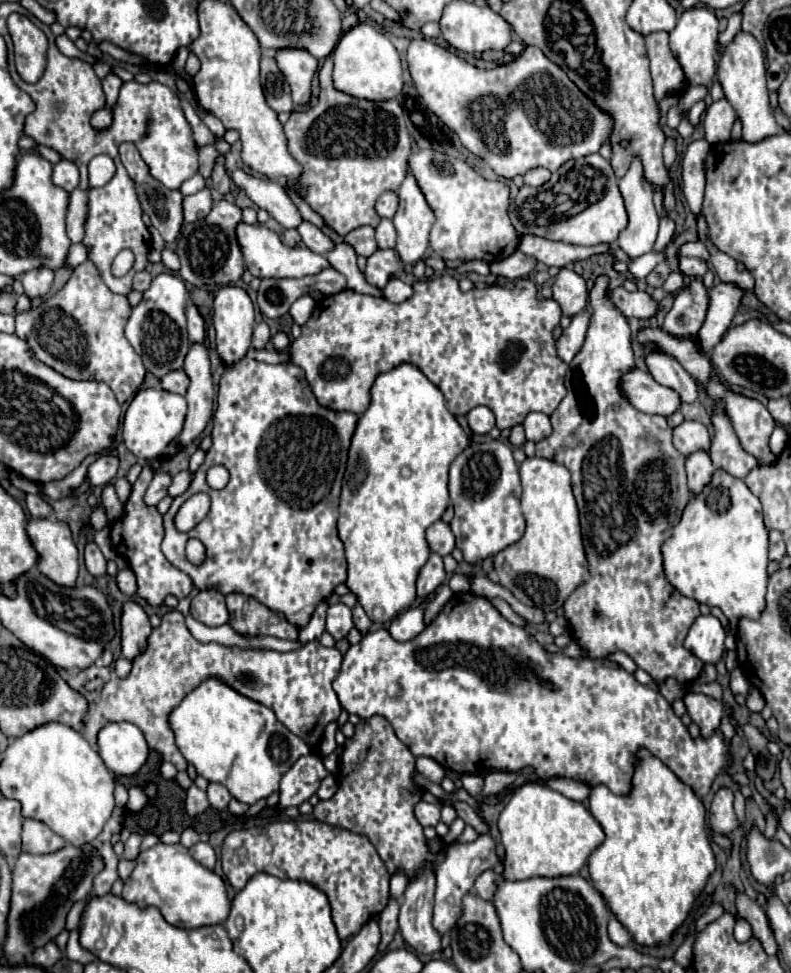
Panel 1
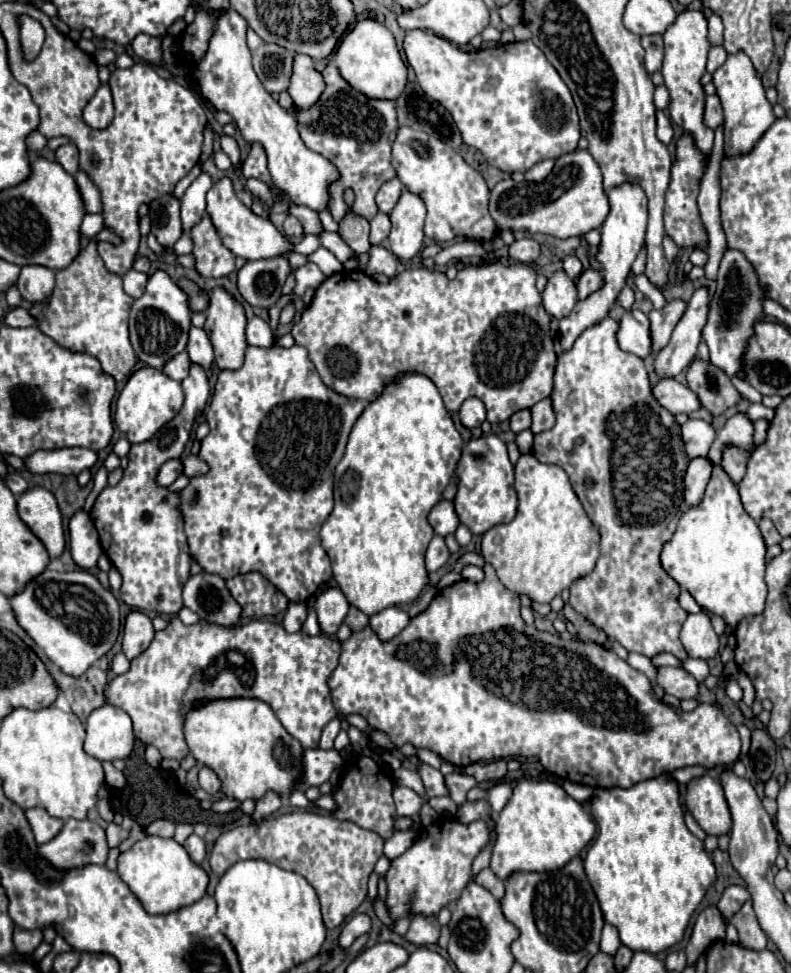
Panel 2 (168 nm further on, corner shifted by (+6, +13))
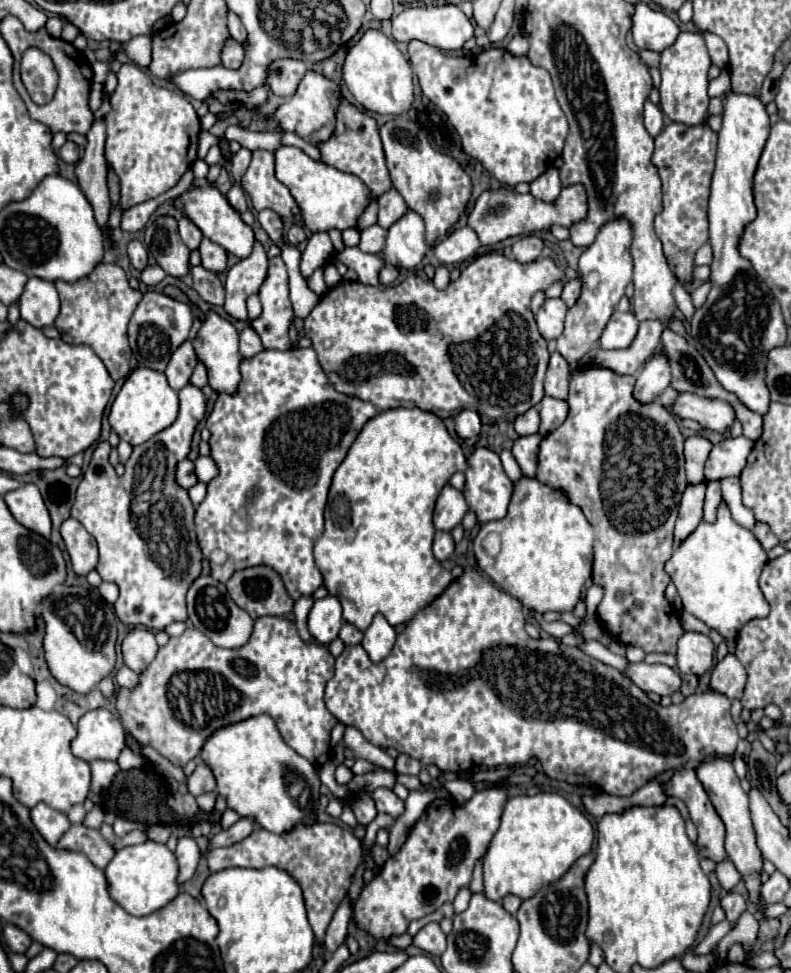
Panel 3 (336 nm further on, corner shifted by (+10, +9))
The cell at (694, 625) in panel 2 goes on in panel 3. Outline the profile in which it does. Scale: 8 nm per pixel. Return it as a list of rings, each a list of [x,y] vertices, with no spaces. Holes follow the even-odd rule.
[[[686,632],[678,640],[678,670],[684,674],[702,676],[714,664],[714,644],[706,634]]]

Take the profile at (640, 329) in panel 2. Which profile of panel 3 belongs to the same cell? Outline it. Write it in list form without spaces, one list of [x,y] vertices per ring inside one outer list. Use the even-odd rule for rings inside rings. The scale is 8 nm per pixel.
[[[614,312],[610,316],[610,322],[606,324],[598,346],[604,350],[620,350],[620,348],[628,348],[632,338],[638,332],[638,320],[634,318],[632,312]]]

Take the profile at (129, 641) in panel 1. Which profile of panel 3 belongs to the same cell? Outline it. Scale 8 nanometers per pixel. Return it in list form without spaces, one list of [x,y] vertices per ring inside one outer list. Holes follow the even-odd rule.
[[[134,628],[122,642],[124,664],[136,674],[142,674],[146,670],[146,666],[156,658],[156,652],[158,652],[156,638],[146,628]]]

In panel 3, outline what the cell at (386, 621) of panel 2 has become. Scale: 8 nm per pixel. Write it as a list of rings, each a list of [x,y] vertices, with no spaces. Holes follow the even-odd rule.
[[[378,614],[372,624],[368,626],[368,630],[364,632],[364,640],[362,640],[362,648],[366,650],[368,658],[372,662],[380,662],[384,660],[392,646],[394,646],[394,640],[396,640],[396,632],[392,626],[388,626],[386,618],[382,614]]]

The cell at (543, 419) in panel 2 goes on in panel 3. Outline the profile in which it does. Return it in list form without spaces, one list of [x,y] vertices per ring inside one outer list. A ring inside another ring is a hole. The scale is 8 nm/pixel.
[[[544,398],[540,402],[540,418],[542,418],[542,424],[540,424],[540,434],[546,436],[550,434],[552,430],[556,430],[568,416],[568,402],[566,400],[558,400],[558,398]]]

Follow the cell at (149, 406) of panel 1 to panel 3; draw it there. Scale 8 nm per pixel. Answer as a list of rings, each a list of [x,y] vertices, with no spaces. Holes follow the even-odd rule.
[[[134,368],[130,376],[126,378],[124,386],[120,388],[112,408],[110,408],[110,426],[120,436],[120,440],[126,440],[132,446],[144,444],[154,434],[168,428],[178,416],[178,394],[170,388],[164,372],[156,372],[150,368]]]

